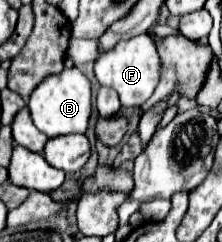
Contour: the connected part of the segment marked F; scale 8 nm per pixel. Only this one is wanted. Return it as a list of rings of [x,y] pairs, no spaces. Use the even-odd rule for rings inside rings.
[[[140,34],[128,42],[126,40],[118,42],[112,52],[100,54],[96,60],[94,72],[96,72],[96,78],[102,86],[114,88],[118,92],[122,106],[138,108],[156,90],[156,86],[160,82],[160,74],[162,74],[162,60],[160,60],[160,54],[156,50],[156,42],[152,40],[152,36]]]

